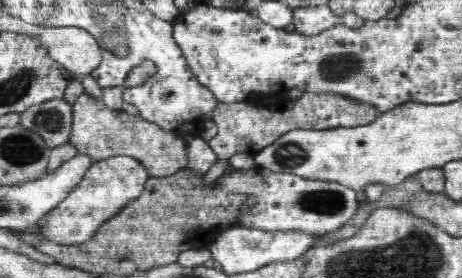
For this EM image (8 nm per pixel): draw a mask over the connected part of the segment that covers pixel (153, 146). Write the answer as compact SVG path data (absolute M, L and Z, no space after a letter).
M86 93L82 94L72 106L72 117L72 132L67 143L76 146L77 154L86 154L93 163L123 155L130 156L146 168L150 178L171 176L187 166L188 145L184 139L140 116L131 116L121 109L110 109L101 98L94 99Z

